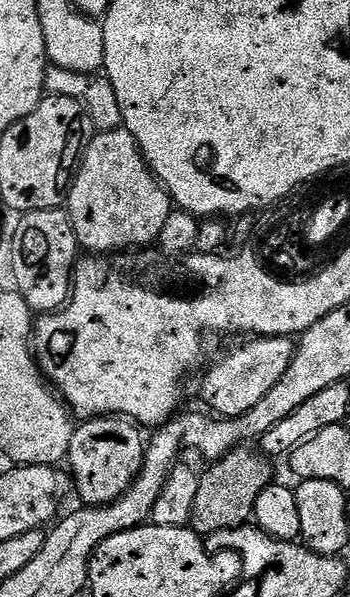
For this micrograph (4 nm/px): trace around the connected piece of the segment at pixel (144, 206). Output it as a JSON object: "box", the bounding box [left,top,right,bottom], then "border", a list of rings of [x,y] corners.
{"box":[65,129,172,253],"border":[[[125,129],[117,131],[99,131],[87,142],[86,150],[82,152],[82,157],[78,165],[77,172],[74,177],[74,182],[70,185],[70,194],[66,197],[65,210],[70,216],[70,224],[78,238],[79,248],[83,252],[94,251],[90,253],[102,253],[98,251],[122,251],[127,249],[146,249],[157,240],[159,233],[164,229],[164,221],[168,221],[172,210],[172,200],[170,195],[166,192],[166,188],[159,183],[158,178],[154,176],[153,171],[150,170],[146,163],[146,158],[142,155],[142,150],[138,148],[138,142],[132,137],[132,133]]]}

